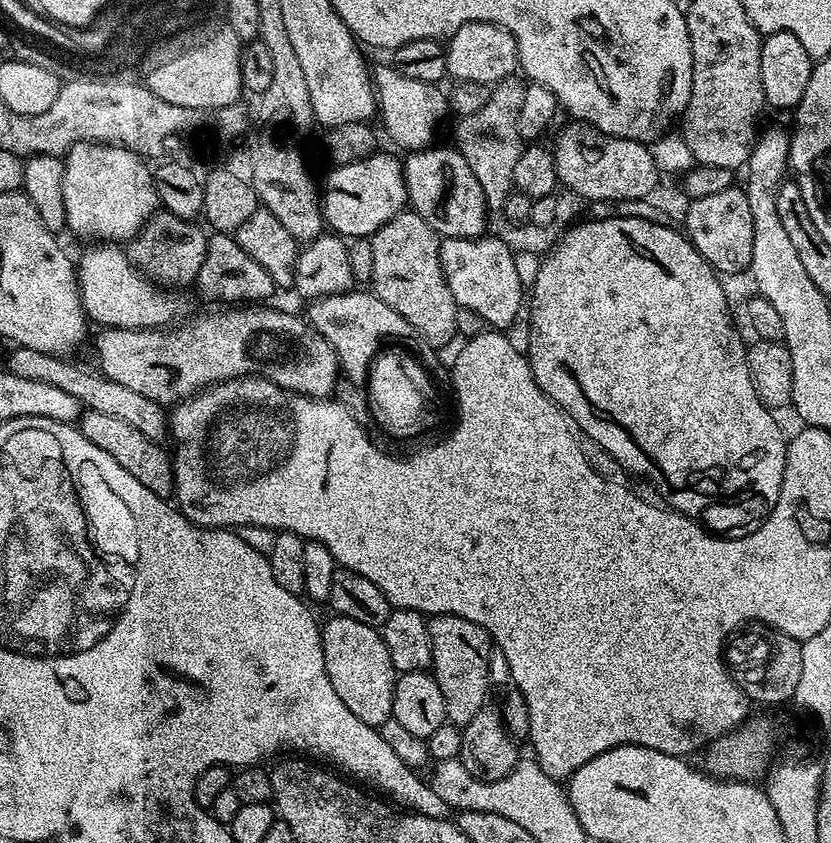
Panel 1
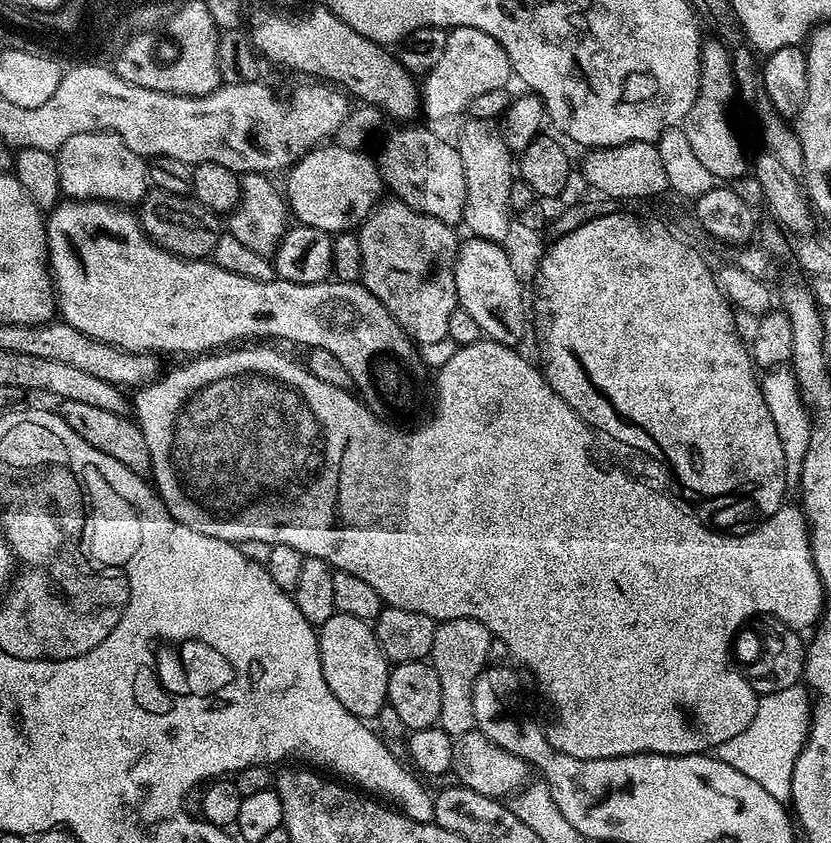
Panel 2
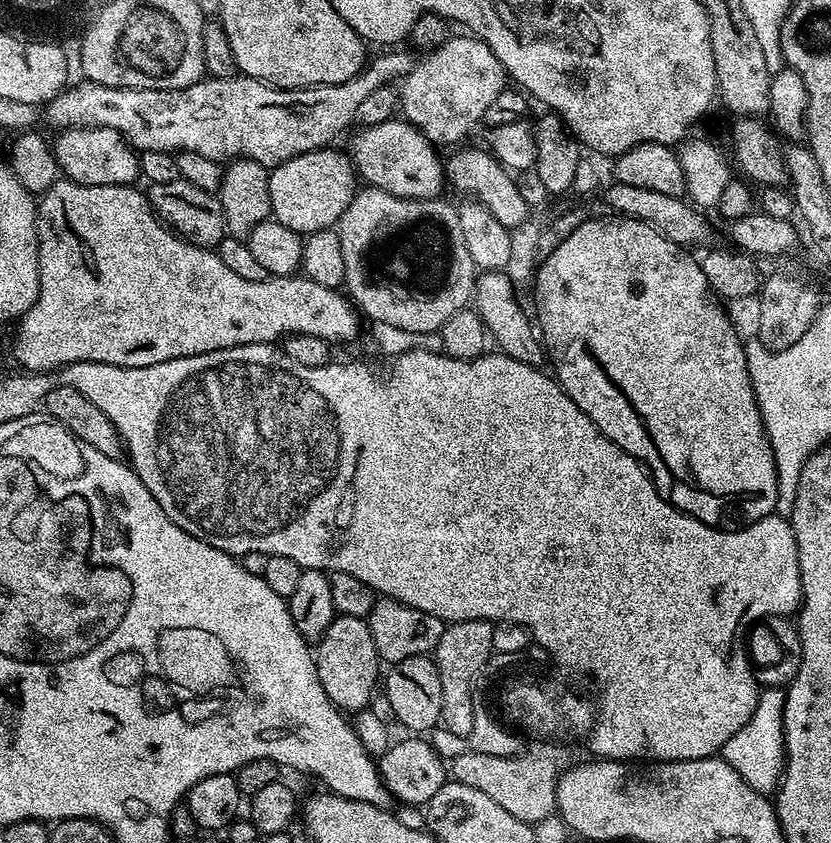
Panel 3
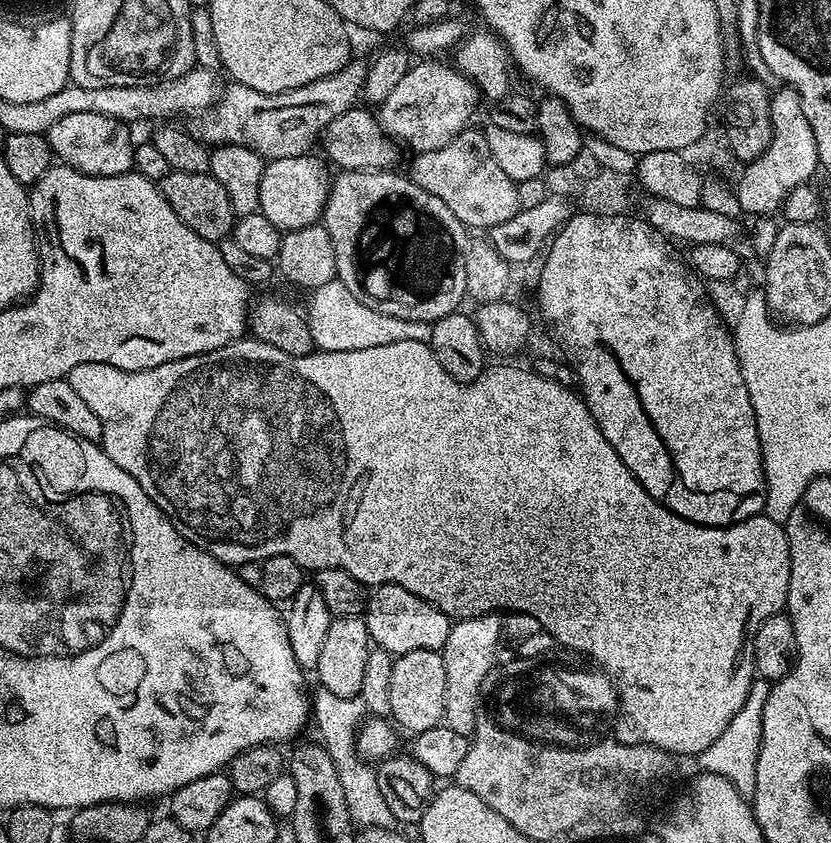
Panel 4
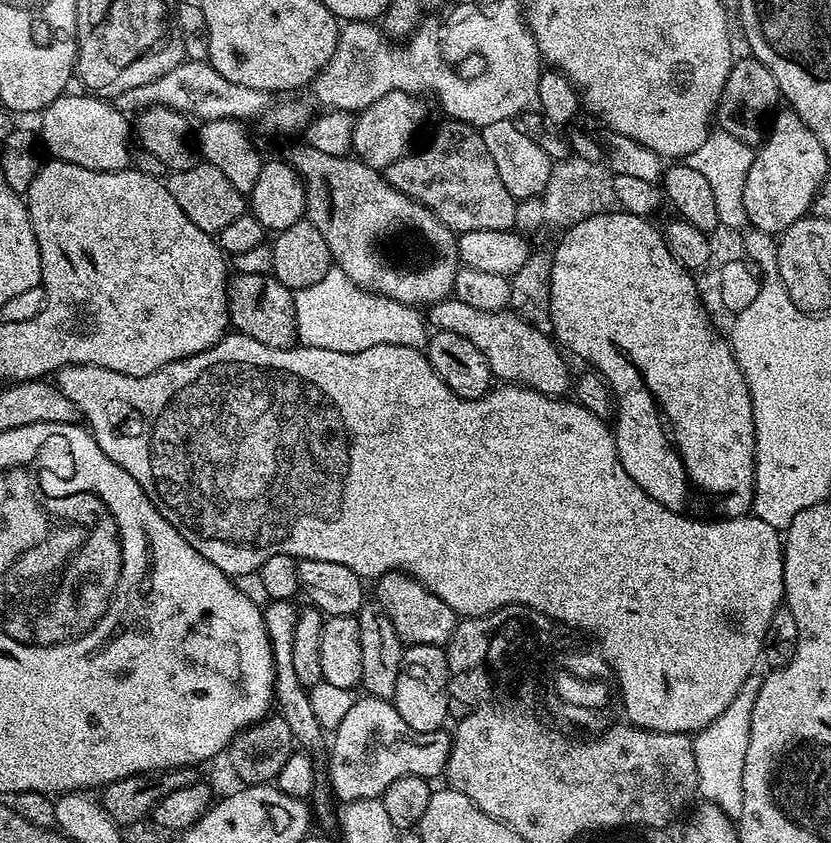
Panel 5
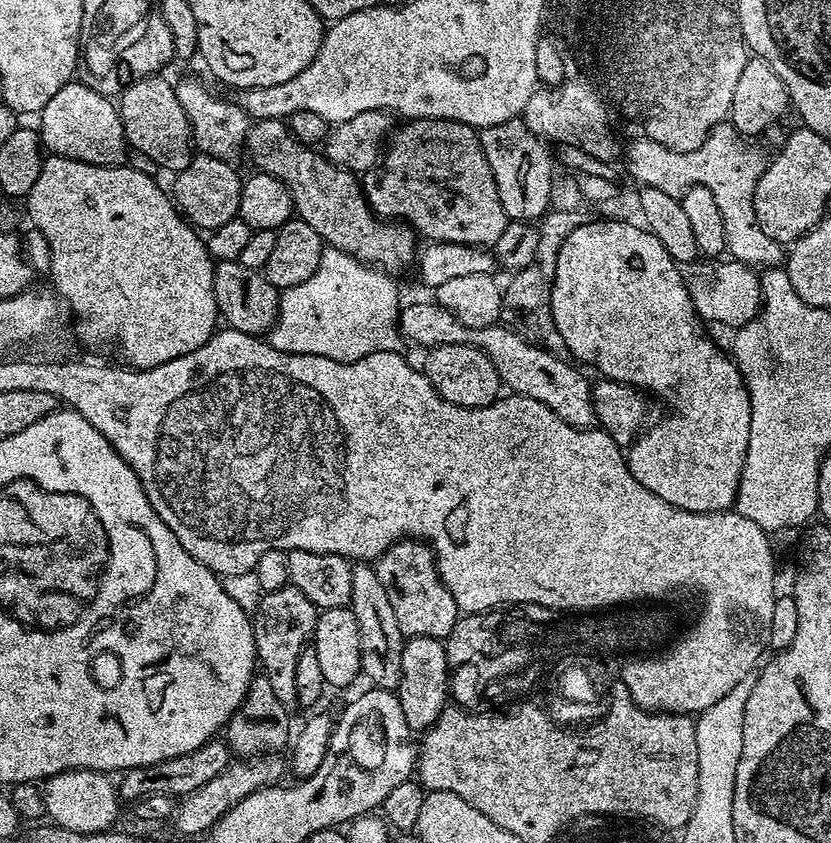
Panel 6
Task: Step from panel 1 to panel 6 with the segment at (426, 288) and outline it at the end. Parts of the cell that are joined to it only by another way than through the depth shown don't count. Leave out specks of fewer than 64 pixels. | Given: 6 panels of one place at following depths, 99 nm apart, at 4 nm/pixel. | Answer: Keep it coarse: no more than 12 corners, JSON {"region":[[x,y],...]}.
{"region":[[258,120],[246,156],[290,190],[325,245],[397,274],[417,255],[362,180]]}

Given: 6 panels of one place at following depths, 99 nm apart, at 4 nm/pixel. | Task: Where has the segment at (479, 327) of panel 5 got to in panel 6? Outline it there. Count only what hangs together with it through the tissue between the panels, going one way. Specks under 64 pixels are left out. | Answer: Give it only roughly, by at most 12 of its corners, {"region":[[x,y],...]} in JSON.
{"region":[[435,299],[398,327],[424,350],[474,344],[511,393],[572,428],[595,423],[590,380],[503,323],[471,328]]}

